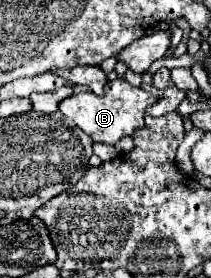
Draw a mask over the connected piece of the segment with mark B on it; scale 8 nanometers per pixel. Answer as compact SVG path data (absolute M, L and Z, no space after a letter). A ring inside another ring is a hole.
M116 79L106 85L106 93L102 97L96 97L94 93L76 93L62 99L60 111L94 141L114 145L124 135L132 135L136 129L144 125L144 111L152 103L156 103L156 97L152 93L146 93L142 87L134 87L124 79Z

